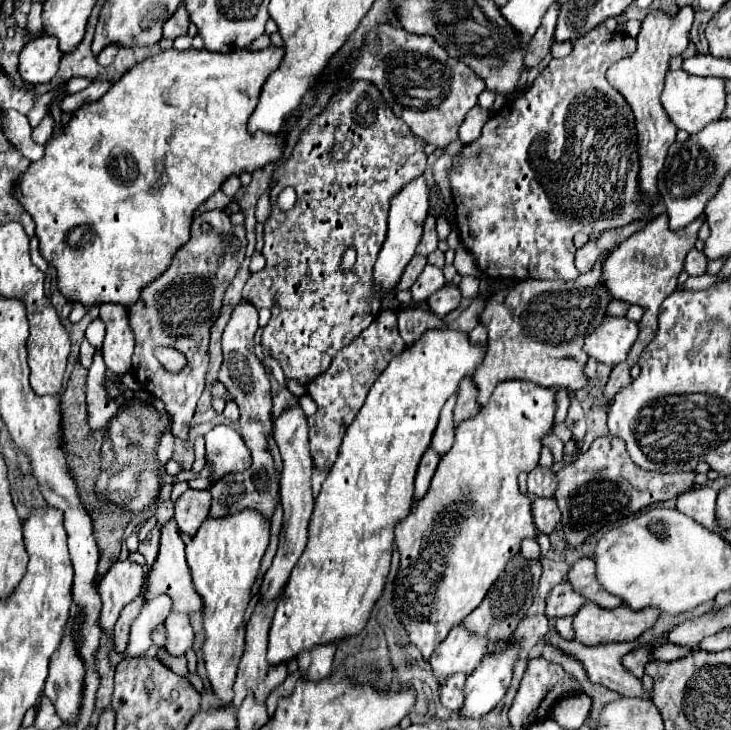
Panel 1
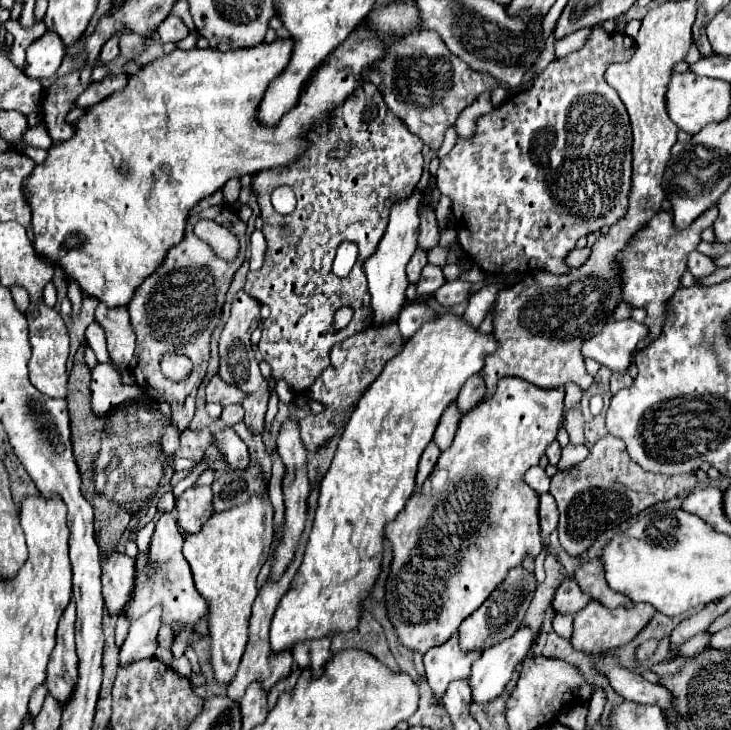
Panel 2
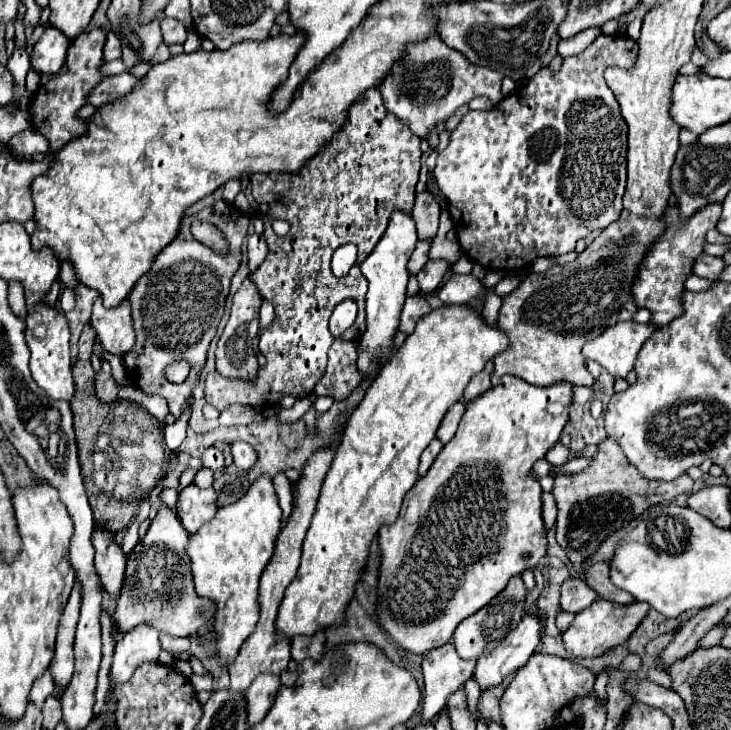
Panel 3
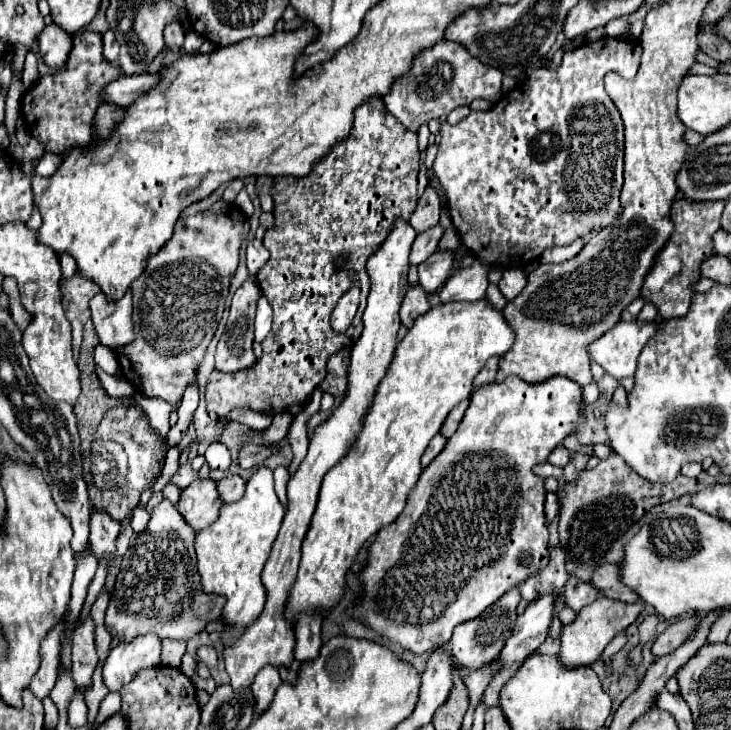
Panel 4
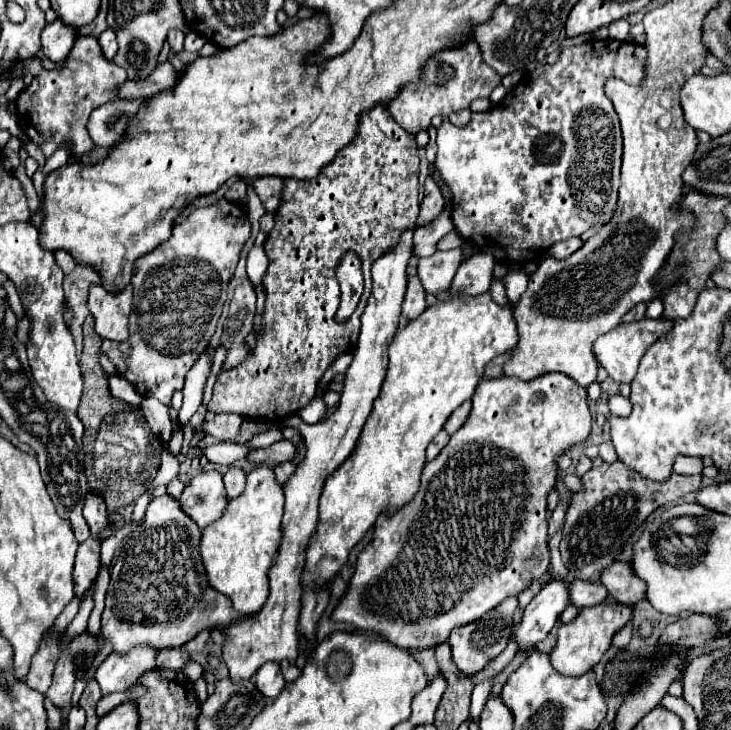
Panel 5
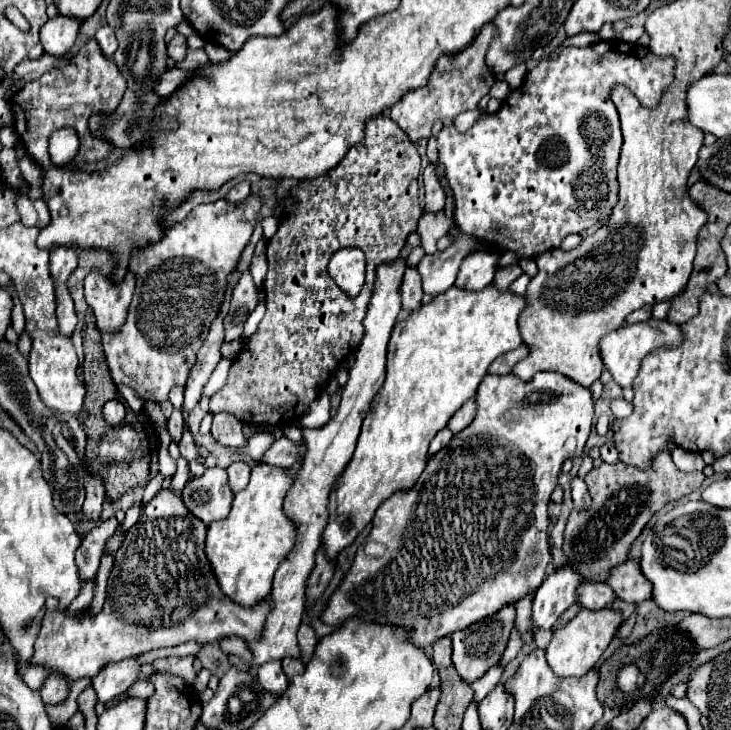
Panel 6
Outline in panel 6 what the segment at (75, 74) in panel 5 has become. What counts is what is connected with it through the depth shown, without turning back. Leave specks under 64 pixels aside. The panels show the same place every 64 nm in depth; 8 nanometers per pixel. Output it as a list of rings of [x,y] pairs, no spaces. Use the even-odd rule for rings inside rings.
[[[88,40],[78,50],[77,58],[72,58],[72,64],[58,70],[58,74],[44,74],[40,80],[28,82],[18,94],[14,94],[13,128],[16,128],[16,134],[22,138],[32,160],[42,170],[48,170],[52,166],[48,160],[48,138],[54,130],[60,128],[74,128],[80,138],[80,150],[72,160],[70,168],[80,162],[102,160],[112,150],[112,146],[88,134],[88,114],[96,110],[104,110],[104,112],[116,110],[124,90],[126,90],[126,80],[118,70],[118,66],[112,60],[104,58],[104,54],[100,54],[100,46],[96,40]]]

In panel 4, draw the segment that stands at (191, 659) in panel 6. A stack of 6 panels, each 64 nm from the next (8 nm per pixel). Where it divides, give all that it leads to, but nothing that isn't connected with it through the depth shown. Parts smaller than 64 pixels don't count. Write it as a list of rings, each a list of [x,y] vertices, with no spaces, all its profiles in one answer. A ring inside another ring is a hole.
[[[162,640],[162,662],[180,668],[180,658],[186,652],[186,642],[182,640]]]

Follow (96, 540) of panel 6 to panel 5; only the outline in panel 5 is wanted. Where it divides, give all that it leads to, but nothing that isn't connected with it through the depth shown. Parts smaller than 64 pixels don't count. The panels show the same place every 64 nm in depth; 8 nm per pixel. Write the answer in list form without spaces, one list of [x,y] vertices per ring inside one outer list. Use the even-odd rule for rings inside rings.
[[[88,538],[78,546],[76,564],[74,564],[74,590],[76,598],[82,598],[84,592],[92,586],[100,570],[100,542]]]

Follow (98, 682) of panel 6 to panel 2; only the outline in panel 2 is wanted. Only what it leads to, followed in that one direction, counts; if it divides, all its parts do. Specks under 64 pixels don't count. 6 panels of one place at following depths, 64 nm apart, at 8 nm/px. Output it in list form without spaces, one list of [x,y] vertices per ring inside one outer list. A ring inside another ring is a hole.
[[[154,606],[150,612],[140,616],[130,624],[128,638],[120,648],[120,666],[128,666],[130,662],[138,662],[142,658],[152,658],[158,648],[156,634],[162,624],[162,606]]]

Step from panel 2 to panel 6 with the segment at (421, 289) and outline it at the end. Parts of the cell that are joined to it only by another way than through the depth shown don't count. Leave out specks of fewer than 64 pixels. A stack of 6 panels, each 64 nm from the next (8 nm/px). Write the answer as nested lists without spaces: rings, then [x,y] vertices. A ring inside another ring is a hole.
[[[456,228],[450,230],[450,236],[454,238],[450,248],[424,256],[418,264],[418,272],[422,276],[422,288],[426,294],[436,296],[436,294],[442,294],[444,290],[448,290],[456,280],[460,262],[472,250],[480,248],[474,238],[468,238],[464,232],[458,232]]]

